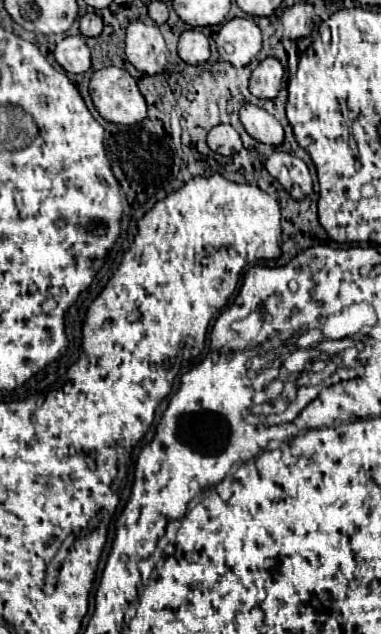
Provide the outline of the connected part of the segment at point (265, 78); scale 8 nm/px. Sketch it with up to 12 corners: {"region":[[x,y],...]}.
{"region":[[267,57],[251,73],[249,91],[275,99],[283,65]]}

